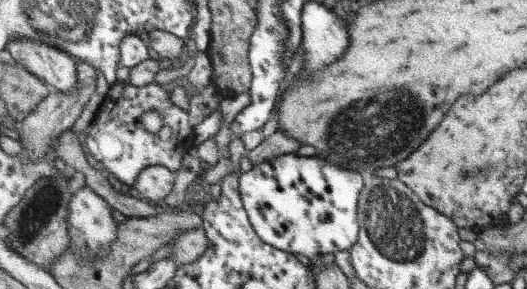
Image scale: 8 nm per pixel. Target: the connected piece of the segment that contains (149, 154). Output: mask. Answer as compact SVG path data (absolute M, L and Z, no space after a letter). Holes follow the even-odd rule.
M117 81L110 86L84 139L96 161L102 163L106 172L122 184L134 186L137 178L149 169L149 166L165 166L175 172L181 169L186 152L193 146L195 130L194 126L189 124L189 114L175 106L169 98L170 92L166 92L156 83L133 86L131 82L126 84ZM151 109L159 109L165 115L165 126L159 132L149 132L141 124L141 117Z

